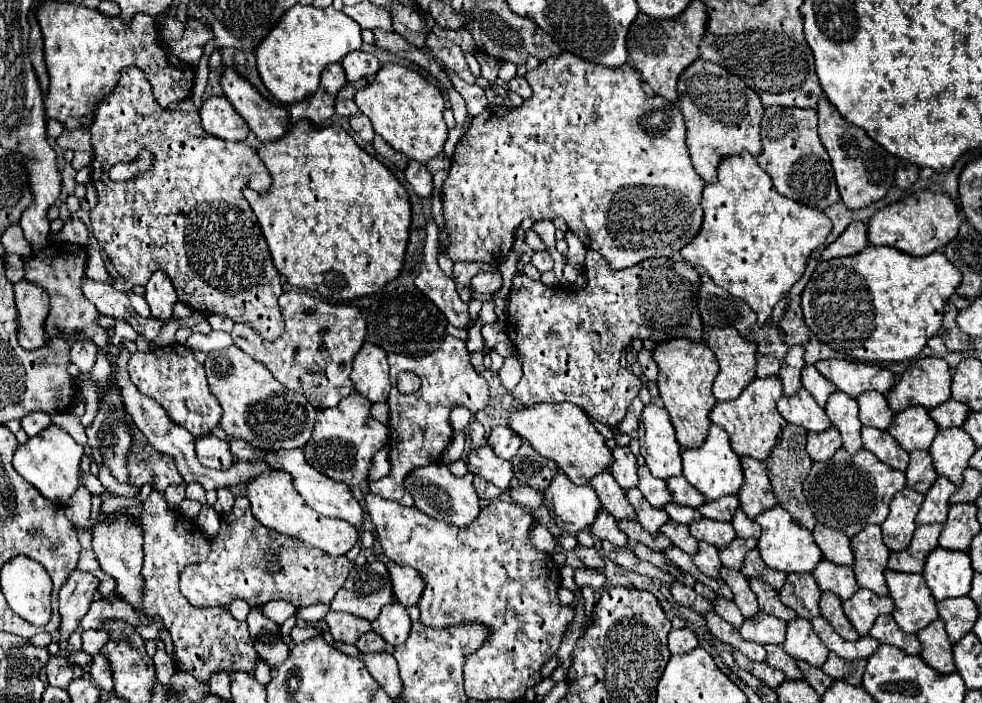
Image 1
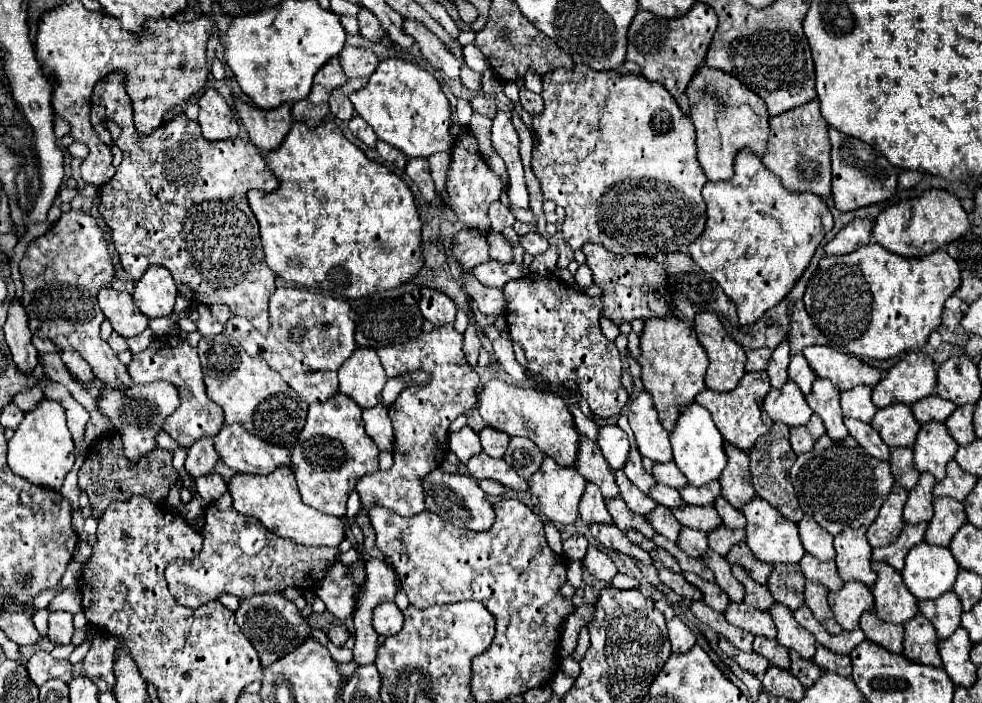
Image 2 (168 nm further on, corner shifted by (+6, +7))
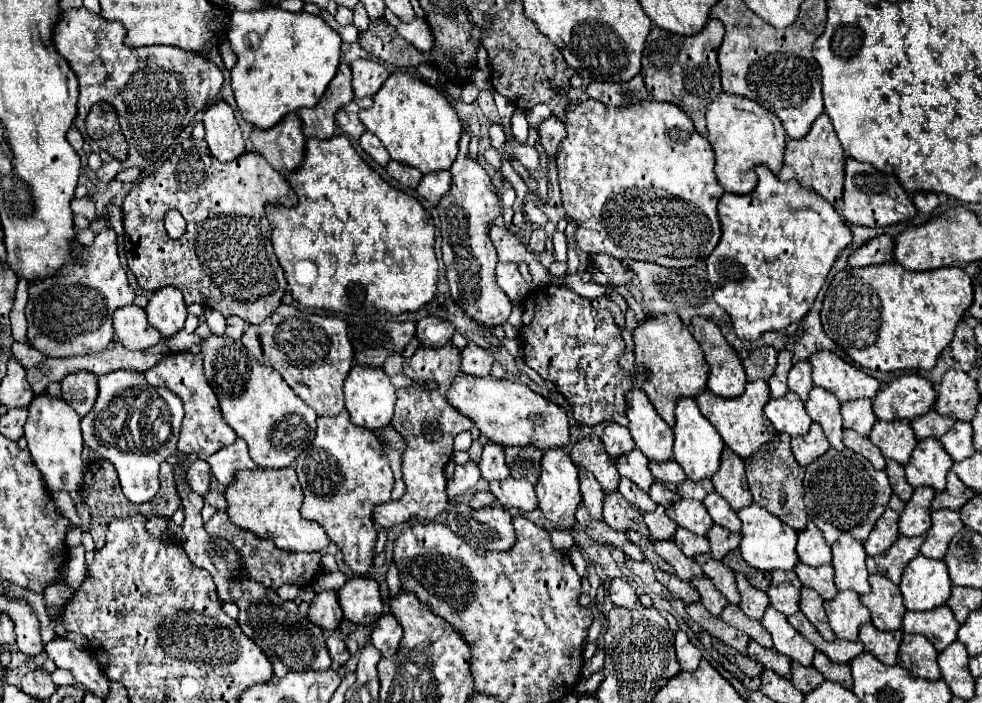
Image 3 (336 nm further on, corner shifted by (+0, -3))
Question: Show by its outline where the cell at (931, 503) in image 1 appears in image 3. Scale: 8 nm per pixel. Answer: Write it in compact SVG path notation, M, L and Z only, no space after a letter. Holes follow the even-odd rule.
M929 486L915 488L911 500L903 508L903 514L899 516L901 536L923 536L929 530L933 496L935 496L935 490L931 490Z

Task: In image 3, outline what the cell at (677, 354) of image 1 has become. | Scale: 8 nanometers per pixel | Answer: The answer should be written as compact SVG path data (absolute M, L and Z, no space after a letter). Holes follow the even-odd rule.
M673 312L647 316L645 322L633 330L633 342L635 342L635 350L633 350L635 352L635 382L641 390L645 390L645 394L649 396L659 416L669 426L675 426L677 398L679 396L695 398L699 392L705 390L709 366L703 358L703 352L697 340L687 330L687 326Z

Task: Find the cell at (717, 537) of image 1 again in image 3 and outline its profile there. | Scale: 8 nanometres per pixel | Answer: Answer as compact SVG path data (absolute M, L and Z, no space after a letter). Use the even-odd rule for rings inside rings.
M681 498L679 502L671 504L667 508L667 516L675 520L681 528L691 530L693 534L707 534L707 530L713 526L711 516L705 512L705 506L699 500L687 500Z

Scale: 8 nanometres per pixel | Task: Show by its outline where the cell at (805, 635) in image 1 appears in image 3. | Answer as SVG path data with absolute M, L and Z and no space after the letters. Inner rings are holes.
M767 608L767 612L761 618L761 624L769 630L769 634L773 636L773 646L777 652L789 656L791 660L809 666L815 654L813 644L809 644L803 636L799 636L799 632L795 632L795 628L791 628L791 624L787 622L787 618L773 610Z

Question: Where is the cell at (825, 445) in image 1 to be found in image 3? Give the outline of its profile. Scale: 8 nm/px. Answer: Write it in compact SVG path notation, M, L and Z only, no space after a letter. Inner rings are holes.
M813 422L811 430L805 436L799 436L799 438L791 440L791 450L793 450L795 460L801 466L807 466L829 450L829 442L823 436L823 430L819 428L819 424Z

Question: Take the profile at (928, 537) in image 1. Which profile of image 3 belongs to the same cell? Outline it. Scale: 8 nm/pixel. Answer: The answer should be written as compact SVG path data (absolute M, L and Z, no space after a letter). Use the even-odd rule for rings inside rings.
M899 536L895 544L881 556L869 556L867 558L867 570L869 574L881 574L887 576L893 584L899 584L903 568L909 560L913 560L919 554L919 546L923 544L923 536L905 538Z

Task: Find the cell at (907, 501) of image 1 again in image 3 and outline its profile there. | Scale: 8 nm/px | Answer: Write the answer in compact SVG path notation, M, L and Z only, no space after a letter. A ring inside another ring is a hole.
M891 496L881 520L875 524L869 540L865 540L865 552L867 556L879 556L883 552L889 550L889 546L897 540L899 532L897 532L897 520L899 514L903 512L905 502L901 502L897 496Z

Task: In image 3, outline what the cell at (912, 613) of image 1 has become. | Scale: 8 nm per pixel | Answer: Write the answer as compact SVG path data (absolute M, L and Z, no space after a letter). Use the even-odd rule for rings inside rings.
M871 574L869 584L871 592L861 596L861 602L869 608L873 626L887 632L899 630L905 614L899 586L895 586L891 580L887 580L881 574Z

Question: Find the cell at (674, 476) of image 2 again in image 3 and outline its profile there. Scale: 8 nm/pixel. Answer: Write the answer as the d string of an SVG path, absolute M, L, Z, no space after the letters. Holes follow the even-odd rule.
M671 458L671 460L665 460L665 462L651 462L649 460L649 470L653 474L655 480L661 480L661 482L671 482L671 484L681 484L687 476L685 472L679 468L679 464Z

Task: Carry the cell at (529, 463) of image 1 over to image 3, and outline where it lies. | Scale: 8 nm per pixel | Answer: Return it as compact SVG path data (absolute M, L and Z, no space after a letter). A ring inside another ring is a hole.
M511 446L505 448L505 464L513 478L525 478L531 484L537 482L541 472L541 456L543 452L535 446Z

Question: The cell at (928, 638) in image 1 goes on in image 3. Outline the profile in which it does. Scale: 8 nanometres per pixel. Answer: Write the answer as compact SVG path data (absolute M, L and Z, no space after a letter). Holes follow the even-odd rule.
M903 634L897 654L897 664L919 678L927 678L927 680L941 678L937 666L937 650L921 634Z

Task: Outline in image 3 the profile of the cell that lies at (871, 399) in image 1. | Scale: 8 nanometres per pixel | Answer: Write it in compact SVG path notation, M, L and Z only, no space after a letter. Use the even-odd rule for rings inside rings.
M859 398L841 404L841 416L843 416L843 428L851 428L861 436L869 436L875 424L875 414L869 398Z

